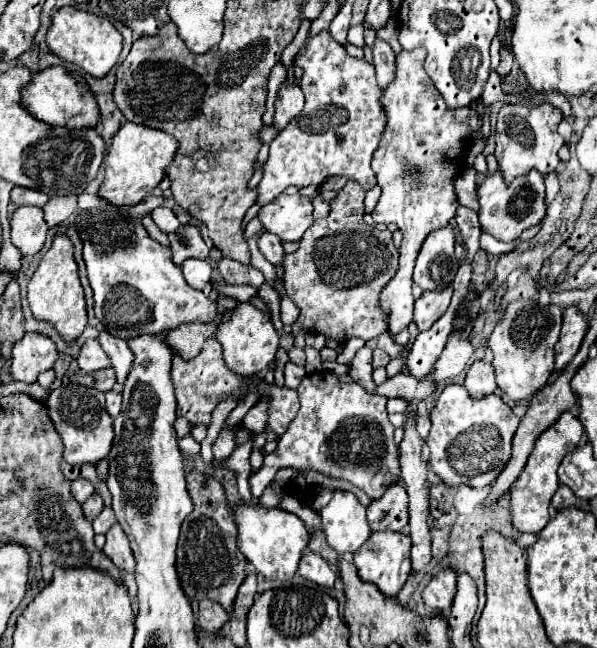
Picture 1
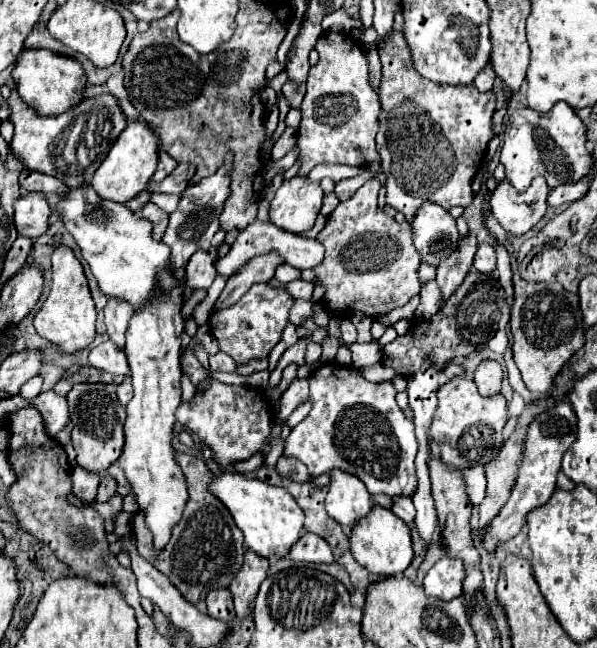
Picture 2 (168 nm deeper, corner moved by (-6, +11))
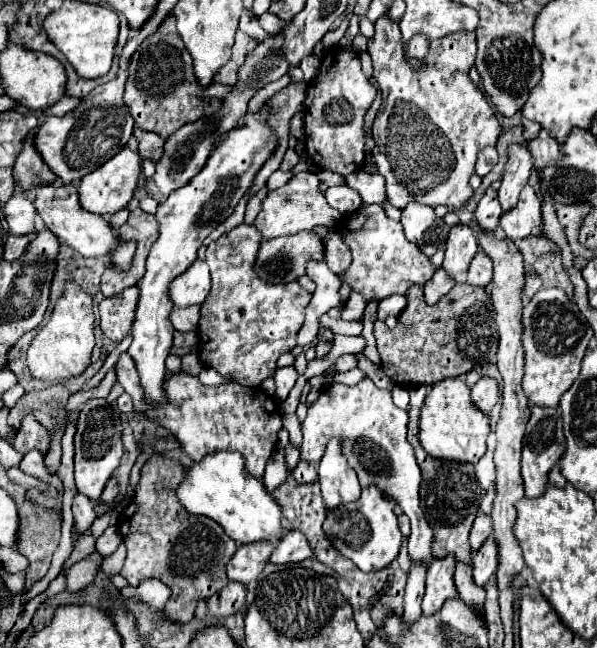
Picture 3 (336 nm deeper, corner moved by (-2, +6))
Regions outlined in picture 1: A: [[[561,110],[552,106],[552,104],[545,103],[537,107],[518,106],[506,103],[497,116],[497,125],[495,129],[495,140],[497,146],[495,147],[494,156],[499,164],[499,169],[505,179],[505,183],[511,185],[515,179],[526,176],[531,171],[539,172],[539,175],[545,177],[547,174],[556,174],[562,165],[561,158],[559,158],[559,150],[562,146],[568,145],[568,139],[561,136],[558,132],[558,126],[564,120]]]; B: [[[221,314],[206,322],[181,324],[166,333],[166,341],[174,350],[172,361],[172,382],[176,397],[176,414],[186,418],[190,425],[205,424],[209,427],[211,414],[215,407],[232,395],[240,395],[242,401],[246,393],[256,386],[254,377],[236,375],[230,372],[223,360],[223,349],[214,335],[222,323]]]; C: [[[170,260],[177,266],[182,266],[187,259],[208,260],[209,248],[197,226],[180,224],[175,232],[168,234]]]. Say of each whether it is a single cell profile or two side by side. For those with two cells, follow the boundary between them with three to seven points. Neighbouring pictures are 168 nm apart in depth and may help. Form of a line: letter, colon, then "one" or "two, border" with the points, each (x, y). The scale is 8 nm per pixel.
A: one
B: two, border (213, 337), (208, 337), (192, 358), (183, 358), (176, 352), (174, 353)
C: one

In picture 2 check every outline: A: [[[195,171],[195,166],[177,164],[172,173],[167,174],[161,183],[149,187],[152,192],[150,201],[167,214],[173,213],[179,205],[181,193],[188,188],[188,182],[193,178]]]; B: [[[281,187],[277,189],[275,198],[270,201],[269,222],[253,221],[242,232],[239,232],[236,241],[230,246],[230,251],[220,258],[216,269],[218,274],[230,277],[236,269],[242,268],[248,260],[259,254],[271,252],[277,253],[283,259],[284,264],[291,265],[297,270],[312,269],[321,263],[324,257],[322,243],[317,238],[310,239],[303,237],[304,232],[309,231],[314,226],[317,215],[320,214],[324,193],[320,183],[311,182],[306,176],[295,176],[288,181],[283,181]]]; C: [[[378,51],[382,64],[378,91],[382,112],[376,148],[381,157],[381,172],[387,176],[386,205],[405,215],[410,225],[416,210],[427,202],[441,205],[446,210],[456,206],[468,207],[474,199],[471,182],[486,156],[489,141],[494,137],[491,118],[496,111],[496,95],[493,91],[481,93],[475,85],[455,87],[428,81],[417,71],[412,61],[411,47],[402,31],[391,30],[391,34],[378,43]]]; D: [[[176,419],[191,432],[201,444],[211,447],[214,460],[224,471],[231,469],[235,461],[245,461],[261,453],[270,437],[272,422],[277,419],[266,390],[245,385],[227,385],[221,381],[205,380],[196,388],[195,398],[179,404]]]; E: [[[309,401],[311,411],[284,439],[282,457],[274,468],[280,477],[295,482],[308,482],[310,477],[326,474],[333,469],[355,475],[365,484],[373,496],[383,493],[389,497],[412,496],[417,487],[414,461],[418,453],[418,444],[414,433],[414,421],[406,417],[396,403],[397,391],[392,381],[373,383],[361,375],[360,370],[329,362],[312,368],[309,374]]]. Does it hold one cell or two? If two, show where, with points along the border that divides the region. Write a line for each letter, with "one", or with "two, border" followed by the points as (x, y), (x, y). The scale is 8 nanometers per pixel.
A: two, border (152, 192), (161, 191), (180, 196)
B: two, border (269, 222), (284, 230), (301, 234)
C: one
D: one
E: two, border (282, 457), (286, 456), (299, 460), (304, 464), (311, 476)

